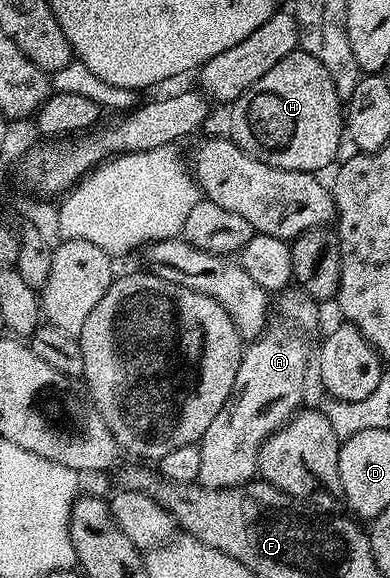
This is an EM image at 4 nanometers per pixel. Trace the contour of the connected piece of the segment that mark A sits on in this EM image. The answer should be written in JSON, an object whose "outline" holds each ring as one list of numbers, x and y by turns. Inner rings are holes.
{"outline":[[299,287,285,289,277,301,280,302,274,305,274,327,247,342,230,399,226,399,222,411,206,427,206,435,198,443,202,451,198,482,211,489,232,489,253,480,258,473,256,464,262,443,301,408,304,380,308,377,304,340,319,327,321,306]]}

